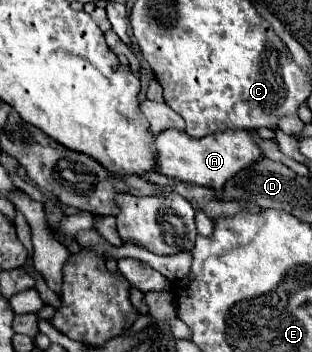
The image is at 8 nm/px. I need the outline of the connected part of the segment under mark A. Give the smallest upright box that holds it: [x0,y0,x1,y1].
[156,129,262,189]

